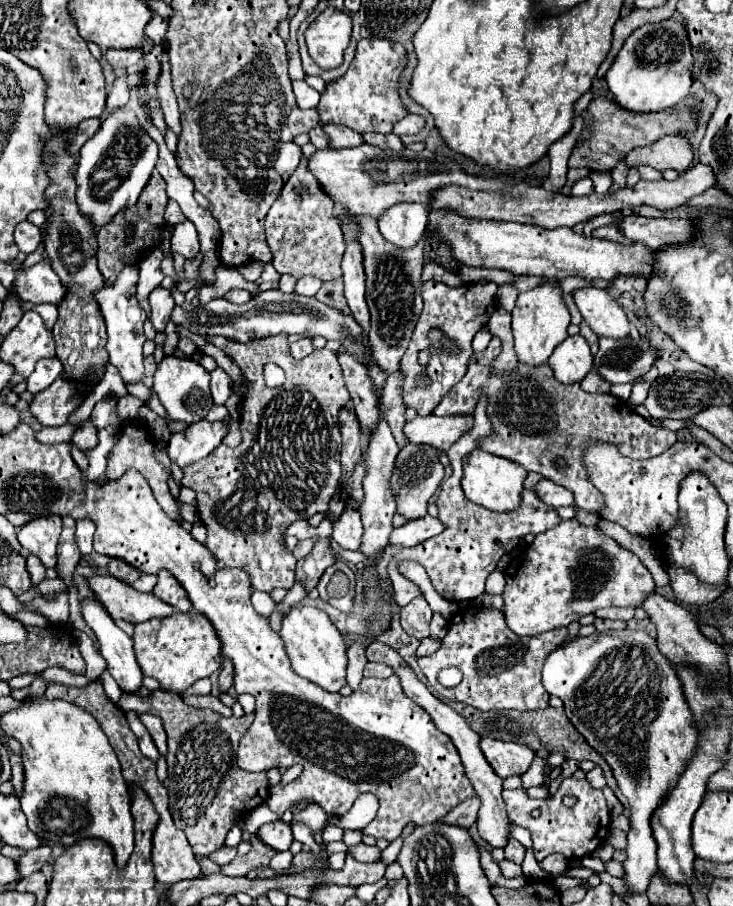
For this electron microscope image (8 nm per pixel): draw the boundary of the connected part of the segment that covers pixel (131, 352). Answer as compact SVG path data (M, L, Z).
M127 266L119 278L115 280L113 286L105 286L99 292L95 292L95 298L99 300L99 308L103 312L105 324L107 324L107 352L109 352L109 364L113 364L121 378L127 384L135 384L141 382L143 378L143 342L145 342L145 334L143 334L143 322L147 318L145 310L141 308L141 304L135 298L135 282L137 282L137 268L135 266Z

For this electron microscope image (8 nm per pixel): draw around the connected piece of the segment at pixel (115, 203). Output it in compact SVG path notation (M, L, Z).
M125 108L113 110L103 118L99 132L81 148L81 160L75 172L79 212L89 216L95 230L101 230L119 210L135 206L135 200L145 188L155 162L157 142L141 128L137 114Z

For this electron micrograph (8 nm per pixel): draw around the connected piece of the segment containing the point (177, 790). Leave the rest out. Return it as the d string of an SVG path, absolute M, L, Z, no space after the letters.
M156 690L146 697L123 693L117 706L123 712L133 710L138 714L157 714L163 720L163 726L167 732L167 744L169 744L169 752L167 752L169 776L165 780L165 786L167 786L169 798L171 798L169 808L171 808L171 816L173 816L175 826L187 834L195 856L209 856L213 850L221 848L227 832L235 826L235 822L243 814L249 814L253 808L257 808L259 804L263 804L267 800L265 774L245 772L237 766L237 760L235 760L235 748L239 746L241 736L249 730L249 726L253 722L253 714L251 716L245 714L241 718L235 718L235 716L223 718L217 712L207 710L207 708L191 708L183 702L183 698L179 694L165 690Z

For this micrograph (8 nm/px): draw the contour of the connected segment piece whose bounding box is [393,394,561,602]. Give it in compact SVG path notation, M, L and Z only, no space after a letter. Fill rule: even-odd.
M481 394L477 408L475 408L475 428L467 432L467 436L461 436L453 448L449 448L447 456L451 460L453 474L441 484L441 492L437 498L439 504L439 520L445 524L445 530L439 536L433 536L431 540L425 540L419 546L399 550L393 560L401 562L403 558L411 558L417 564L421 564L433 582L433 588L451 602L459 600L473 600L485 590L487 576L497 568L497 562L503 554L509 554L517 548L517 544L525 538L525 534L541 534L561 522L561 516L555 512L553 506L547 506L537 492L523 490L523 504L519 512L491 512L479 504L471 504L471 500L465 498L461 490L461 476L463 476L463 458L479 448L479 442L493 436L493 424L487 416L487 404L489 396Z

